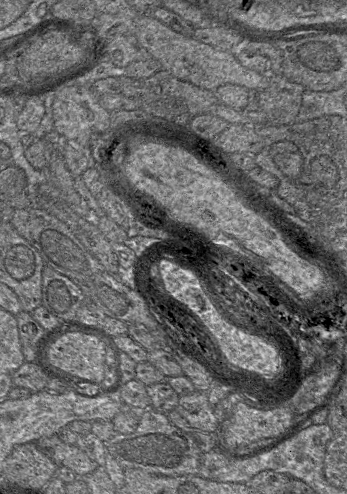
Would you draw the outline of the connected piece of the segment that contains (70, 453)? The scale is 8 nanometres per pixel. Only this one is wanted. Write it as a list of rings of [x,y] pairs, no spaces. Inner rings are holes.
[[[56,435],[40,438],[35,443],[58,467],[71,469],[78,478],[86,477],[98,467],[77,445],[68,445]]]

